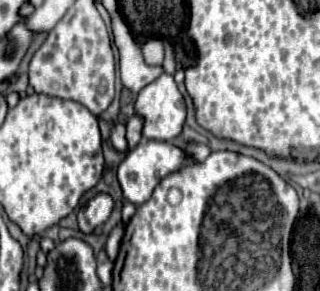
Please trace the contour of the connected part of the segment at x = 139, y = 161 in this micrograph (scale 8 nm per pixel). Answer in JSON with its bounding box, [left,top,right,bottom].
[117,139,195,205]

